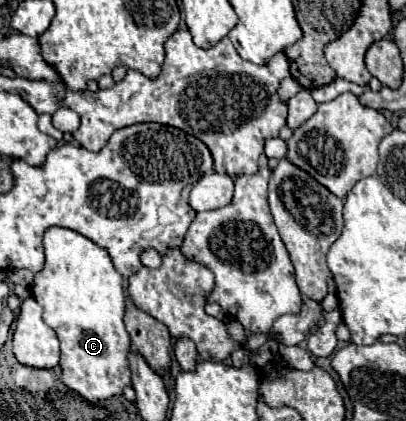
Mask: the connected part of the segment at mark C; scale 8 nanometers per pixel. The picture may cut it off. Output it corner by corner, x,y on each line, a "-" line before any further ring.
58,226
48,228
44,234
44,250
46,250
46,264
34,276
32,296
44,308
44,322
56,332
60,340
62,382
90,402
122,394
124,388
132,386
132,374
128,366
130,336
124,326
124,312
126,312
124,278
116,272
108,252
102,246
94,244
92,240
74,230

